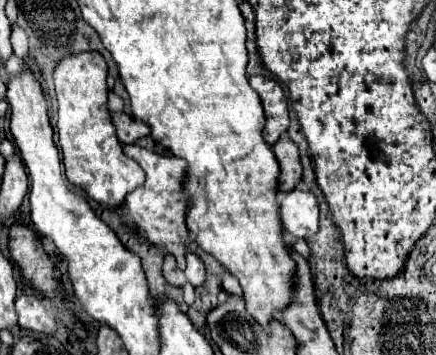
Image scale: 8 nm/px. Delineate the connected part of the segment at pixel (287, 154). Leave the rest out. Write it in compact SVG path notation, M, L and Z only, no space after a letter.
M283 135L281 141L277 141L277 145L273 145L273 151L275 151L279 165L281 165L279 191L281 191L281 195L285 195L295 189L295 185L301 181L301 175L303 175L299 149L287 135Z

